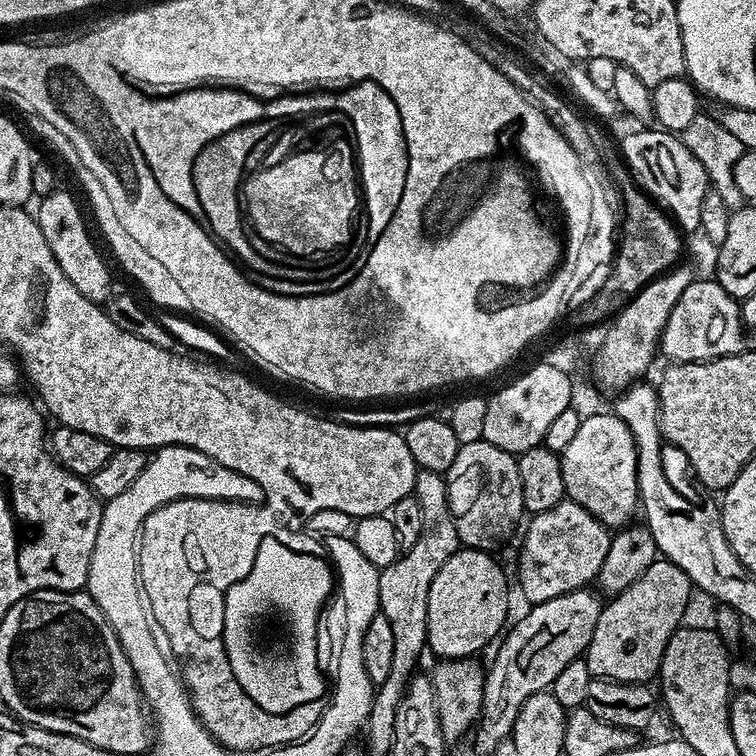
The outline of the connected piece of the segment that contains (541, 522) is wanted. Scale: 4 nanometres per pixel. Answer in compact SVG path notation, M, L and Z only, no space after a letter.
M567 498L560 500L558 506L550 506L550 510L535 513L531 519L524 532L524 545L520 548L520 592L528 599L527 603L541 604L550 598L577 592L578 589L591 585L597 579L599 568L610 549L612 536L609 528L598 522L598 518L590 514L590 510Z

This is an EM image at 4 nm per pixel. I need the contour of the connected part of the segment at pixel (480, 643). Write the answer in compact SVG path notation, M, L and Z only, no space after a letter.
M461 547L459 553L455 556L450 557L448 561L446 562L446 566L442 566L442 570L438 570L438 574L434 574L434 582L430 582L430 602L428 603L428 646L427 651L429 653L433 652L434 655L436 655L436 658L439 657L440 660L462 660L465 659L469 654L476 654L472 652L480 652L484 648L484 644L488 644L492 640L492 636L499 637L502 632L502 627L500 628L500 620L504 620L508 616L508 584L504 580L500 580L500 568L496 564L492 564L491 560L492 556L486 554L486 552L482 549L474 549L474 548L467 548L467 547Z

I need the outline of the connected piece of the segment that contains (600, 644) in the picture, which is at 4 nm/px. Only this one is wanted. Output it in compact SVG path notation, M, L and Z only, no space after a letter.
M657 558L649 569L637 581L621 592L613 595L601 607L598 626L594 626L594 638L586 653L588 668L593 677L602 680L617 680L623 684L642 684L659 673L663 652L676 628L685 623L684 611L688 608L688 599L694 595L690 578L678 570L669 560Z

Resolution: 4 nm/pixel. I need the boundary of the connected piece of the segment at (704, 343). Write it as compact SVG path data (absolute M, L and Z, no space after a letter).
M696 278L690 286L686 286L686 290L682 290L682 298L678 298L660 336L659 351L665 356L665 361L674 364L733 356L745 351L744 332L746 333L746 325L740 318L738 301L726 294L726 290L722 290L714 278Z

